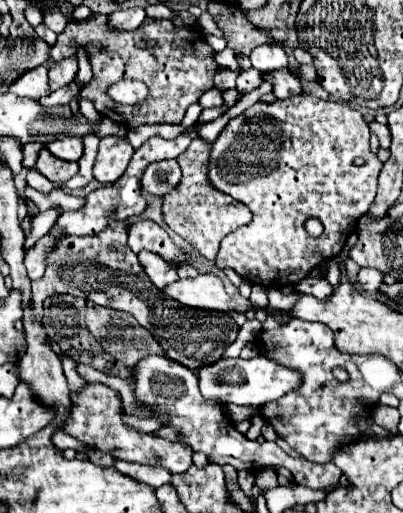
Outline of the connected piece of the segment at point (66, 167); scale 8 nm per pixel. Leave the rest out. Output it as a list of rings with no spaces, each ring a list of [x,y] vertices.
[[[41,149],[39,159],[37,159],[37,171],[43,173],[51,183],[63,185],[67,179],[71,179],[77,171],[77,163],[63,163],[61,159],[55,159],[47,149]]]

